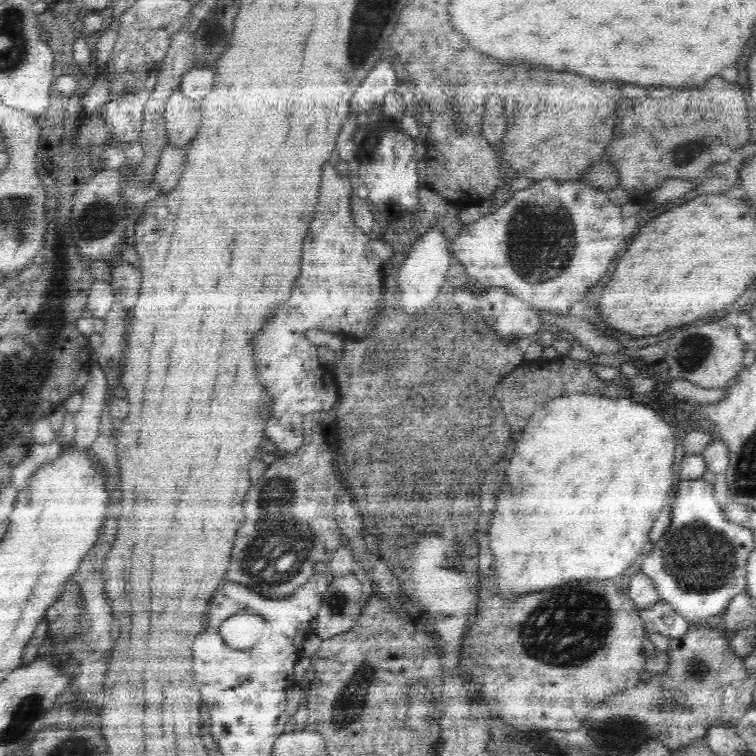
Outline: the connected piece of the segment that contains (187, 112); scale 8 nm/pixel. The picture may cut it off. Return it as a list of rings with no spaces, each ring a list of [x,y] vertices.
[[[180,89],[172,92],[166,99],[163,118],[170,145],[188,147],[194,135],[198,134],[201,114],[190,104],[192,102],[180,92]]]

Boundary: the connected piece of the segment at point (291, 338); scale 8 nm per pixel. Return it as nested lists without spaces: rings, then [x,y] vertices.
[[[329,161],[324,164],[322,172],[319,198],[316,204],[314,218],[312,218],[312,222],[310,222],[308,234],[306,234],[306,238],[304,238],[304,244],[302,246],[302,276],[298,278],[294,292],[290,292],[290,300],[288,300],[285,304],[282,304],[280,308],[276,308],[276,316],[274,316],[274,318],[266,324],[266,328],[260,332],[260,336],[258,336],[258,338],[256,338],[256,342],[254,342],[254,350],[256,350],[256,358],[258,358],[258,376],[260,376],[262,384],[266,386],[266,390],[268,390],[268,394],[270,394],[272,410],[274,410],[274,412],[272,412],[272,418],[270,418],[270,422],[268,422],[268,426],[266,426],[266,436],[270,438],[268,441],[274,442],[274,444],[276,444],[276,448],[284,450],[286,454],[296,452],[296,450],[304,444],[304,416],[308,413],[315,413],[316,411],[330,410],[332,406],[337,403],[338,397],[340,396],[337,391],[338,387],[336,386],[333,373],[330,370],[325,370],[320,364],[317,355],[317,347],[315,344],[312,344],[308,338],[306,338],[306,332],[308,332],[310,328],[315,328],[316,330],[322,330],[333,335],[341,335],[346,339],[359,339],[364,337],[374,325],[372,322],[376,320],[374,316],[376,316],[376,312],[378,311],[376,310],[376,306],[378,306],[378,300],[382,298],[382,264],[384,264],[390,256],[394,256],[388,243],[385,243],[383,240],[378,241],[369,239],[368,235],[366,235],[362,229],[354,223],[354,219],[351,215],[351,206],[349,205],[350,196],[352,192],[355,192],[352,177],[341,177],[337,175],[334,166]]]

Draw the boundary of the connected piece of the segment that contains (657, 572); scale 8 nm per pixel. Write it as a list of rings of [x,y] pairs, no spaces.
[[[702,479],[678,482],[670,528],[662,539],[648,547],[641,567],[641,572],[652,579],[661,600],[669,602],[691,625],[705,623],[712,616],[720,616],[736,594],[745,593],[748,558],[755,547],[753,530],[728,520],[713,494],[713,486]]]

